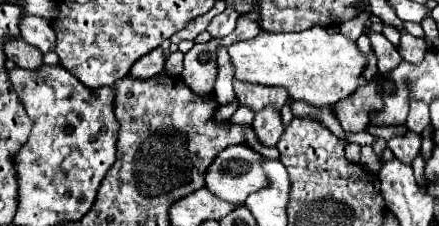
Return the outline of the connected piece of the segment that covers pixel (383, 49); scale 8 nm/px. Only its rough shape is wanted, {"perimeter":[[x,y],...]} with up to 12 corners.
{"perimeter":[[365,30],[379,58],[379,74],[399,66],[397,48],[373,30]]}

